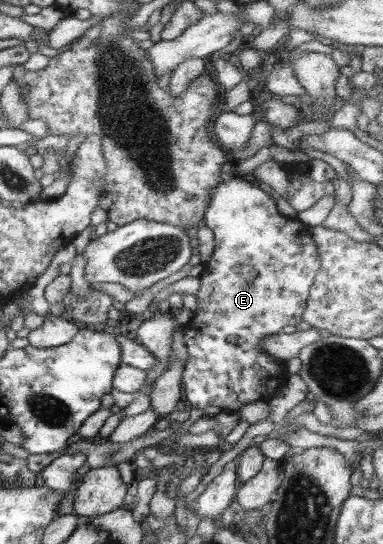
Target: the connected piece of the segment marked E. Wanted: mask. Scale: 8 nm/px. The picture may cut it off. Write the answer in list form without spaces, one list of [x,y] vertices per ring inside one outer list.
[[[234,173],[224,177],[212,191],[202,224],[214,233],[215,247],[199,276],[200,288],[195,294],[198,310],[183,329],[188,350],[188,361],[181,377],[183,394],[193,408],[216,405],[223,411],[237,412],[246,403],[266,402],[286,381],[287,361],[265,353],[260,343],[266,337],[282,332],[286,325],[296,326],[303,321],[309,292],[321,261],[310,227],[281,215],[271,194]]]

